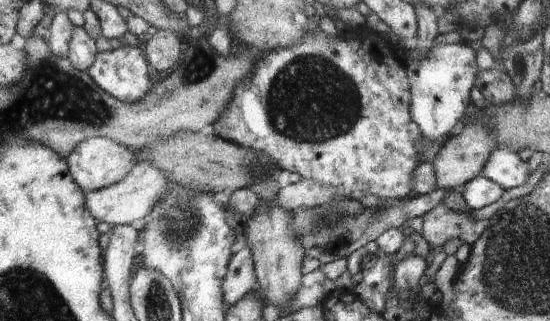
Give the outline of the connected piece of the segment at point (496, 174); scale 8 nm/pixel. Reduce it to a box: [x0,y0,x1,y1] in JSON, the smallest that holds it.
[483,147,528,190]

